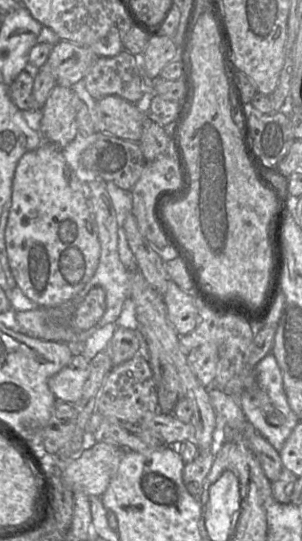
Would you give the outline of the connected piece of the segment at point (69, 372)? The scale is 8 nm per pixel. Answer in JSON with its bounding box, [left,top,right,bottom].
[48,354,89,403]

